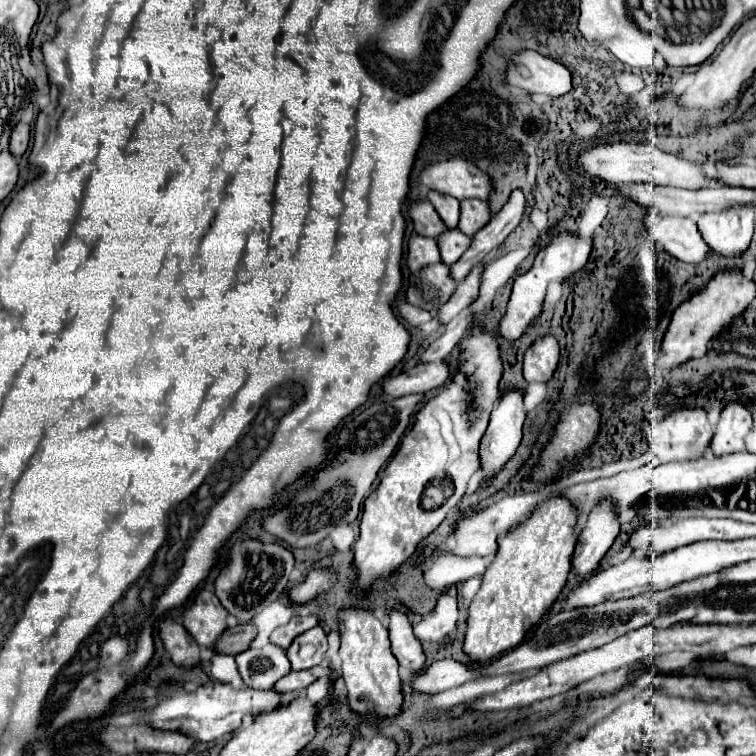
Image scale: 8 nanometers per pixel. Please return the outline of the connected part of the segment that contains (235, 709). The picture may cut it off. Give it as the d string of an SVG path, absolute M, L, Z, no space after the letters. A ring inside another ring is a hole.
M215 684L213 688L209 686L199 686L195 692L185 692L179 688L175 694L169 694L167 688L161 692L161 702L157 704L155 712L151 714L151 726L161 728L161 730L175 730L189 734L201 742L211 742L219 736L225 736L229 732L235 732L241 726L243 716L251 714L263 714L275 710L283 702L281 694L269 690L269 692L259 692L259 690L235 690L229 684Z

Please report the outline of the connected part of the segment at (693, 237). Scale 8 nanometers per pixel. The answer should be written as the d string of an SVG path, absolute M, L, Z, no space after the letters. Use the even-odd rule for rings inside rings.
M651 212L645 222L655 244L677 260L687 264L701 264L707 258L709 248L699 236L697 224L693 220Z

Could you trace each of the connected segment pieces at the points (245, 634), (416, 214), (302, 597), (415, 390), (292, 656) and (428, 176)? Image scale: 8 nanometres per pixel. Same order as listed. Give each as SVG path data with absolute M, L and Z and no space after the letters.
M245 624L245 626L235 626L235 628L227 628L223 632L223 636L217 642L215 652L217 654L241 654L249 648L249 644L255 640L257 636L257 628L253 624Z
M425 200L425 202L415 202L411 204L411 220L415 226L415 232L419 236L427 236L427 238L439 238L443 232L447 232L449 228L443 224L443 220L439 218L439 214L435 212L435 208Z
M311 570L309 576L305 578L305 582L291 590L291 600L297 604L303 604L303 602L315 598L317 594L329 590L333 582L335 582L335 574L331 570Z
M421 362L395 378L385 378L383 390L393 398L401 398L407 394L427 394L431 390L445 386L449 374L451 366L447 362Z
M315 626L299 634L287 650L287 658L293 670L307 670L317 666L327 652L327 638L321 626Z
M459 158L431 164L423 170L419 182L429 186L431 190L449 194L457 200L489 200L493 192L493 180L489 178L489 174L479 170L475 164Z

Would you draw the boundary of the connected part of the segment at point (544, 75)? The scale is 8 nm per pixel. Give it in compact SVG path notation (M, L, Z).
M519 52L513 56L507 82L511 86L523 88L529 94L547 94L547 96L563 96L571 90L571 74L569 70L537 52Z

